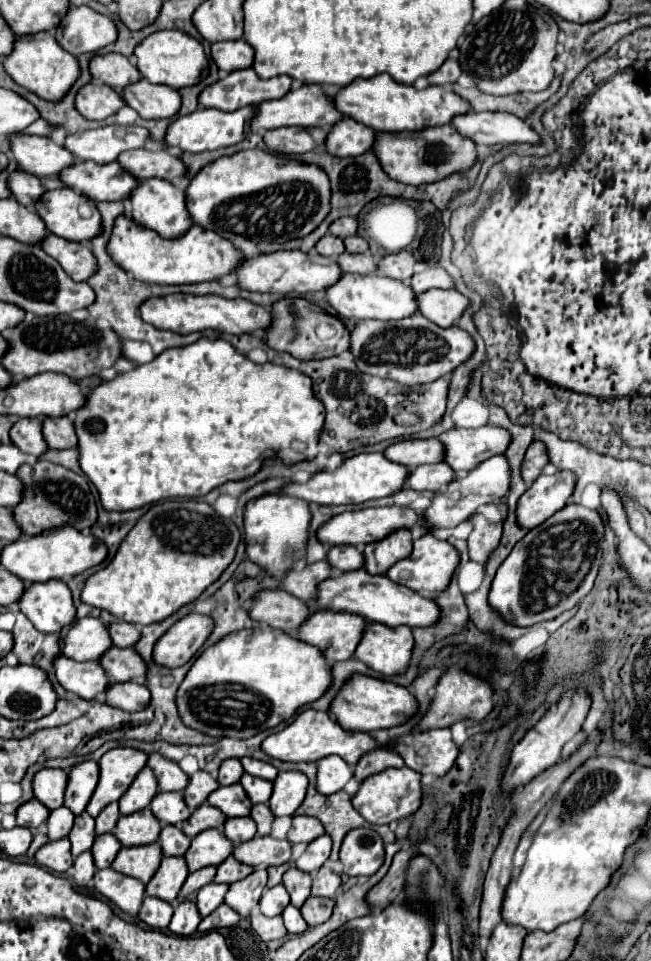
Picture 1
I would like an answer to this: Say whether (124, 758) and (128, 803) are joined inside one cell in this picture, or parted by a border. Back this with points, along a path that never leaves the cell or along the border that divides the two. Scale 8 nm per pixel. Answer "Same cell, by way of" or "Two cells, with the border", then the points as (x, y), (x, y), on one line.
Two cells, with the border (117, 801), (130, 787), (138, 772), (141, 772), (142, 768), (147, 767)

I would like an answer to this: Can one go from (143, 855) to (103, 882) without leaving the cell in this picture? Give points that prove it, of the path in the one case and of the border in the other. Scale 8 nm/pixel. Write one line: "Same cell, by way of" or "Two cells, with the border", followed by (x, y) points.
Two cells, with the border (111, 867), (116, 872), (132, 876), (132, 878), (140, 880), (145, 885)

